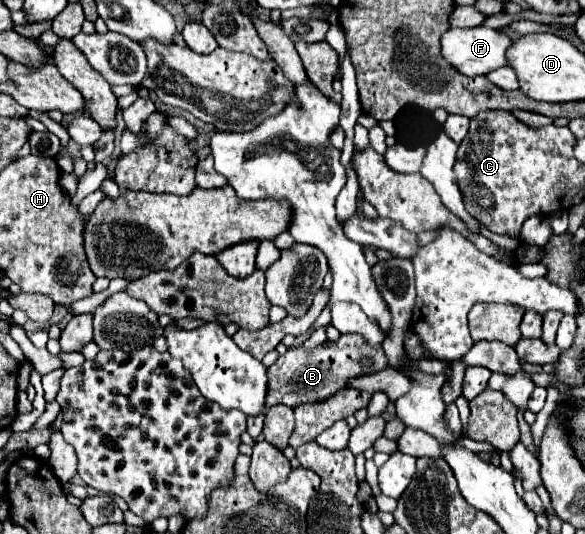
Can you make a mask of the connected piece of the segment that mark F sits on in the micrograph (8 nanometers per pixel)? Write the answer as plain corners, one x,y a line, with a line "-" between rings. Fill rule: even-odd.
478,26
478,28
450,28
442,36
442,56
452,68
462,72
464,76
478,76
478,74
490,72
492,68
506,66
504,52
510,44
512,42
506,34
502,34
498,30
492,30
492,28
484,28
484,26

